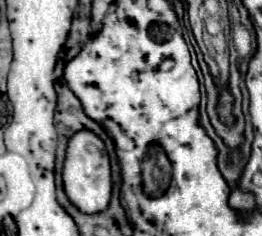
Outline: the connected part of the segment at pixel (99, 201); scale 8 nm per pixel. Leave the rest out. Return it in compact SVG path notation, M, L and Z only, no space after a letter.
M82 129L80 133L74 133L74 137L68 141L62 179L64 179L64 191L66 191L68 199L80 211L98 213L98 211L104 211L108 207L110 195L112 195L110 157L108 157L108 151L104 147L104 141L96 133Z

